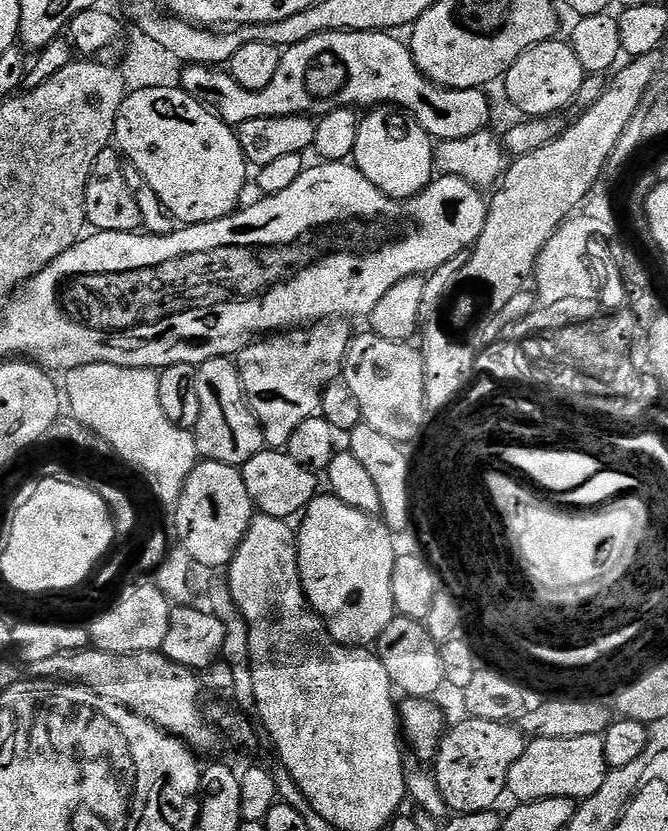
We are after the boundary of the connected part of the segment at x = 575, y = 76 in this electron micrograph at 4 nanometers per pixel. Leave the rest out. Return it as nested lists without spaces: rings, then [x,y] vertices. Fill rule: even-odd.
[[[553,38],[535,44],[530,50],[526,50],[510,66],[510,70],[504,73],[502,85],[508,100],[524,112],[525,117],[533,116],[555,116],[563,113],[567,104],[577,103],[582,89],[586,87],[586,73],[582,62],[578,62],[578,54],[574,54],[571,43],[560,41],[560,38]]]

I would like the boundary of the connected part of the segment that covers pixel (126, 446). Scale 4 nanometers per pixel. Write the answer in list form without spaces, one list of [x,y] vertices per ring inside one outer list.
[[[91,364],[78,366],[63,377],[62,388],[66,393],[66,404],[72,407],[71,415],[80,420],[102,439],[116,444],[120,452],[133,463],[140,464],[154,476],[164,500],[180,499],[182,490],[198,463],[195,435],[189,429],[174,426],[162,410],[162,401],[158,398],[159,375],[151,368],[123,368],[113,364]]]

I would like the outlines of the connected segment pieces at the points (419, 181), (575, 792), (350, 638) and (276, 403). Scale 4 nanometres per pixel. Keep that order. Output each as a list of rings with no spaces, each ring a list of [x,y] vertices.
[[[377,106],[361,119],[352,160],[356,169],[391,200],[409,200],[426,190],[438,164],[432,137],[417,120],[395,106]]]
[[[603,736],[542,738],[541,740],[532,740],[525,747],[522,758],[518,758],[518,762],[514,762],[514,766],[510,766],[507,791],[510,796],[512,792],[513,801],[516,802],[541,800],[542,798],[570,798],[577,802],[583,802],[598,790],[602,790],[602,782],[608,776],[609,771]]]
[[[331,494],[314,497],[300,522],[296,549],[308,603],[339,644],[350,648],[375,645],[398,615],[394,602],[397,537],[383,519],[354,510]]]
[[[340,318],[317,322],[311,326],[297,326],[267,338],[257,339],[248,345],[238,356],[240,377],[244,383],[244,392],[248,395],[248,405],[255,412],[260,428],[264,432],[264,442],[269,449],[287,449],[290,438],[306,418],[317,415],[324,391],[341,379],[346,364],[354,333],[351,323]]]

